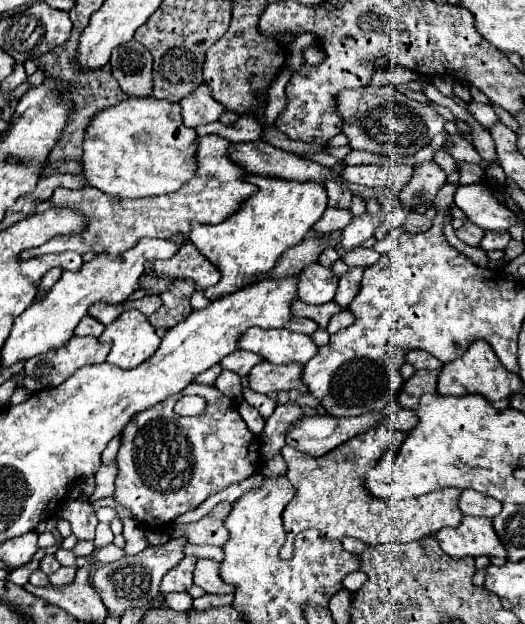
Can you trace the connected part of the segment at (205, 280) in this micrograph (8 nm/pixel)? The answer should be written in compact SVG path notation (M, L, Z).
M191 241L181 245L181 249L169 259L155 259L149 267L149 273L153 273L155 277L169 277L171 281L193 279L199 291L217 285L221 277L215 265L211 265Z

